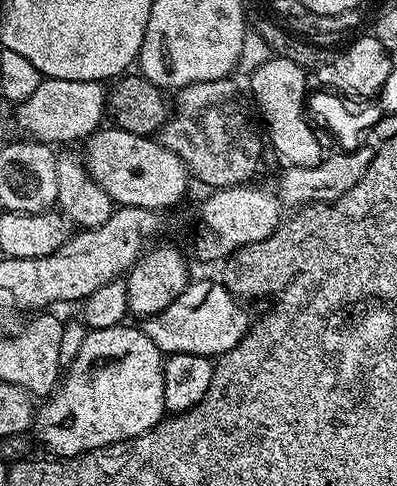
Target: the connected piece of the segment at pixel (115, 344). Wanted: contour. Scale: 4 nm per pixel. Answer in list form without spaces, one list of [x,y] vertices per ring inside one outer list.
[[[128,326],[89,330],[78,355],[66,367],[66,374],[56,390],[41,402],[44,403],[41,407],[39,404],[34,423],[37,428],[40,426],[40,439],[56,454],[53,456],[72,459],[75,455],[85,455],[87,451],[96,451],[111,443],[122,443],[125,439],[133,439],[151,431],[165,418],[162,353],[139,326]]]

